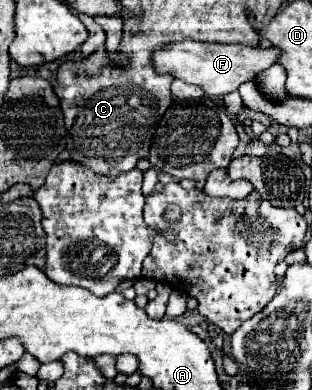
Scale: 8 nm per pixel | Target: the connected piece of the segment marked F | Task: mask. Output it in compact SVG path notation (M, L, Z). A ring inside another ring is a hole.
M176 42L172 46L166 46L162 50L154 52L154 66L162 74L174 74L176 78L196 84L206 90L208 96L224 96L234 90L242 82L254 80L260 72L268 70L272 64L276 64L280 58L278 48L252 48L252 46L242 46L242 44L202 44L202 42Z

